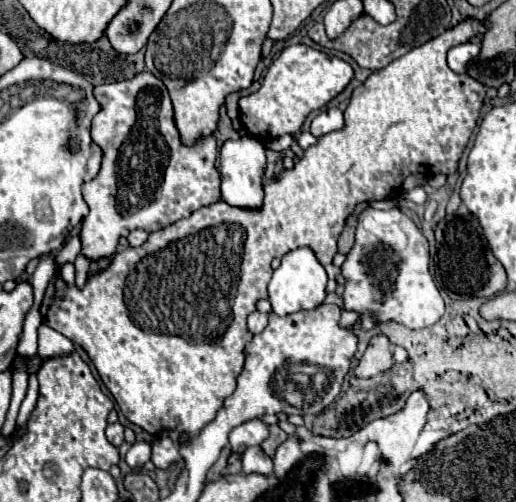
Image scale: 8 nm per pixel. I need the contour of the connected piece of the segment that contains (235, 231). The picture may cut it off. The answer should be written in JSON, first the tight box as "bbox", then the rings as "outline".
{"bbox":[48,17,486,443],"outline":[[[466,17],[462,19],[458,25],[446,29],[442,35],[430,39],[428,43],[420,45],[418,49],[412,49],[410,53],[402,55],[400,59],[394,59],[388,67],[374,71],[360,87],[354,89],[350,105],[346,109],[346,127],[344,131],[332,131],[328,135],[322,135],[318,139],[316,145],[308,147],[302,155],[302,159],[292,167],[292,169],[284,169],[282,175],[276,181],[268,181],[264,183],[264,207],[260,211],[240,211],[238,207],[228,207],[228,203],[218,201],[214,205],[202,207],[198,211],[194,211],[190,217],[176,221],[172,227],[160,229],[150,233],[148,243],[144,243],[144,247],[128,247],[122,253],[116,253],[110,261],[110,267],[94,277],[90,277],[84,285],[84,289],[78,287],[64,287],[64,281],[58,279],[56,281],[56,301],[50,305],[48,309],[48,325],[52,329],[56,329],[58,333],[66,335],[70,341],[74,341],[76,345],[80,345],[88,357],[92,359],[94,367],[98,369],[104,385],[108,387],[108,391],[112,393],[112,397],[116,399],[120,411],[126,415],[126,419],[138,427],[142,427],[144,431],[148,431],[152,437],[170,437],[174,443],[180,443],[182,435],[196,435],[196,431],[202,431],[214,417],[216,411],[220,409],[220,403],[224,403],[224,399],[228,395],[232,395],[232,391],[236,389],[236,379],[244,367],[244,359],[246,359],[246,345],[252,341],[252,333],[246,325],[246,317],[256,309],[256,303],[260,299],[268,299],[268,283],[272,277],[272,259],[274,257],[282,257],[292,249],[298,247],[310,247],[314,249],[316,257],[320,259],[322,265],[332,263],[332,257],[338,253],[338,237],[344,229],[346,219],[350,217],[350,213],[354,211],[354,207],[362,201],[382,201],[382,199],[390,199],[394,197],[400,189],[402,189],[402,181],[412,175],[412,173],[422,173],[422,175],[452,175],[458,169],[458,161],[468,145],[468,139],[478,123],[480,117],[480,107],[486,95],[486,87],[472,79],[472,77],[460,77],[458,73],[454,73],[448,63],[446,63],[446,53],[448,49],[460,45],[460,43],[468,43],[472,37],[476,35],[484,35],[486,33],[486,25],[484,21],[478,21],[474,17]]]}

